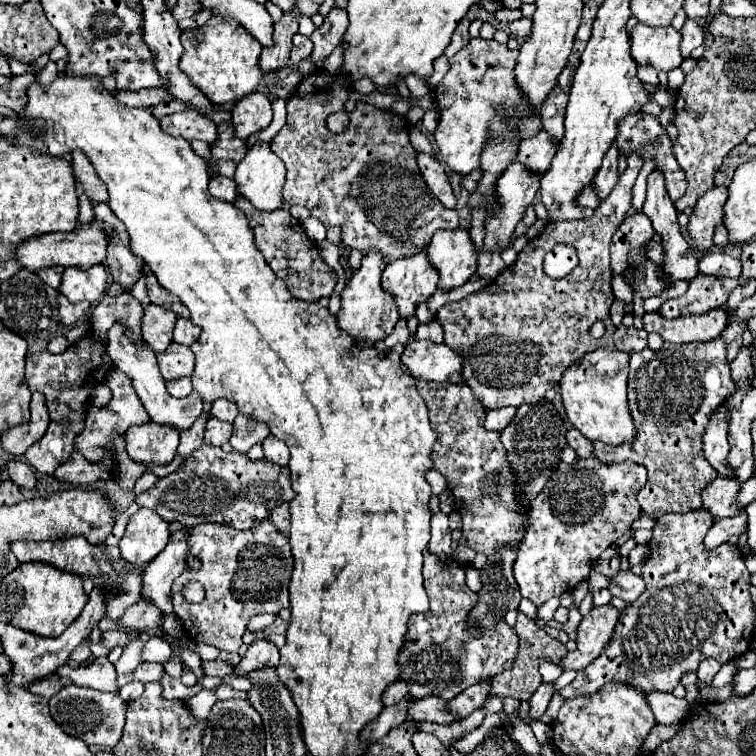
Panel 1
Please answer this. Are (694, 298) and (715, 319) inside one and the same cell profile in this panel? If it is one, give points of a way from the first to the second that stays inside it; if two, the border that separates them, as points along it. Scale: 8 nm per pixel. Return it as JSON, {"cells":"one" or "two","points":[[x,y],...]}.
{"cells":"two","points":[[658,311],[664,318],[674,319],[682,316],[702,315],[714,308],[722,307]]}

